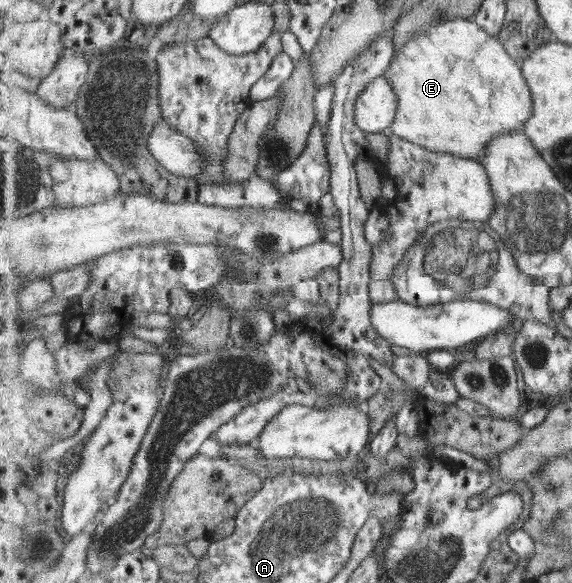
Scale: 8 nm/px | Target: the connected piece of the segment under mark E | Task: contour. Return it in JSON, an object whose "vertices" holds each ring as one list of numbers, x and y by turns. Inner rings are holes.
{"vertices":[[453,18,447,20,446,23,431,26,424,32,419,32,416,36,409,38,409,43,403,46,403,49,397,55,394,55,390,69,391,74,393,74,391,77,391,86,393,86,395,94,399,96,397,102,397,117,395,123,393,123,393,127,391,127,390,133,397,134,407,141,422,145,425,149,433,150,434,152,450,153,462,158,480,161,485,148,493,138,515,130,523,131,525,129,525,121,533,113,533,103,535,103,533,92,531,92,531,88,529,88,528,82,525,80,522,65,513,59,513,57,509,56,506,47,501,44,499,37,487,33,475,19]]}

